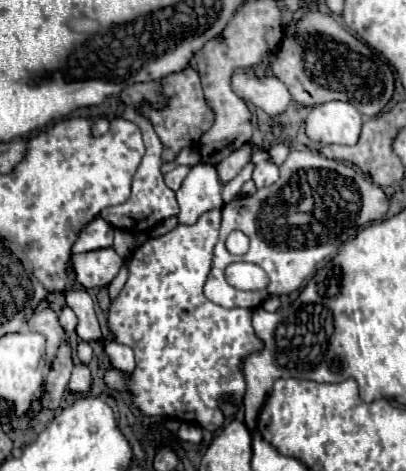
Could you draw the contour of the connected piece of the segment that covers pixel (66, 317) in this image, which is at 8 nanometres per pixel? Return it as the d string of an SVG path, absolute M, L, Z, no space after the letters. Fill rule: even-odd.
M63 306L63 310L61 310L61 314L59 314L59 324L63 326L63 330L67 332L69 340L71 342L71 347L73 348L73 362L75 365L81 364L81 361L77 357L77 347L79 340L75 331L75 326L77 326L77 316L75 316L75 312L69 308L69 306Z

